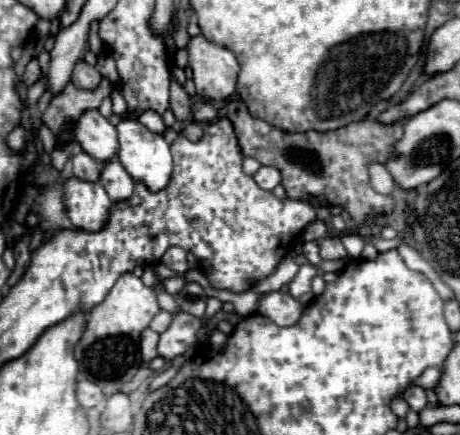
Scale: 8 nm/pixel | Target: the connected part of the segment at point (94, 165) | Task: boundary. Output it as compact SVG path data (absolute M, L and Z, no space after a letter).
M78 152L72 158L72 164L74 164L74 176L78 176L80 180L98 180L98 172L102 170L102 164L92 156L88 156L86 152Z

